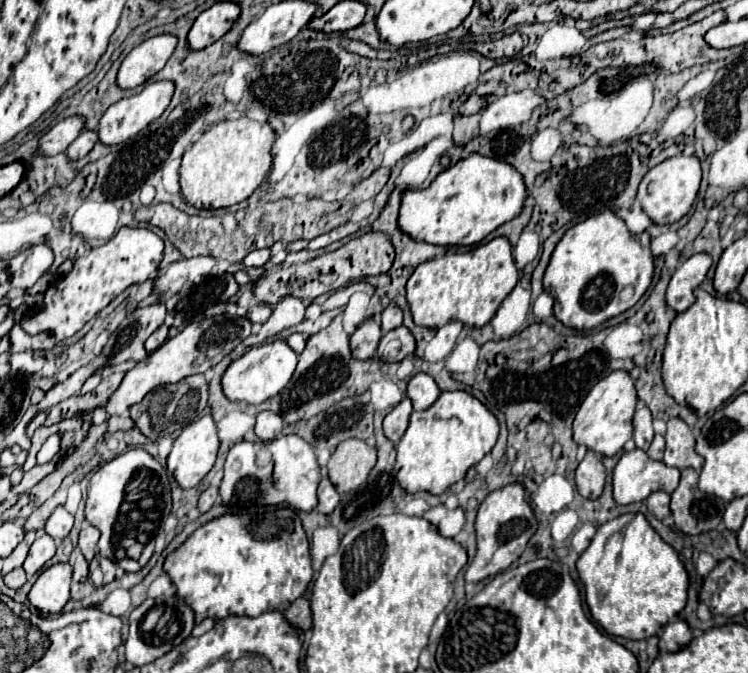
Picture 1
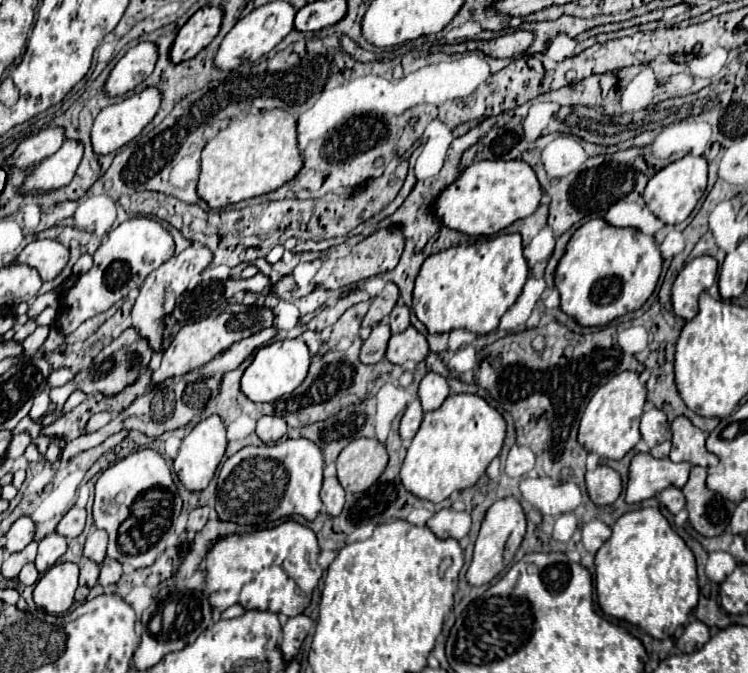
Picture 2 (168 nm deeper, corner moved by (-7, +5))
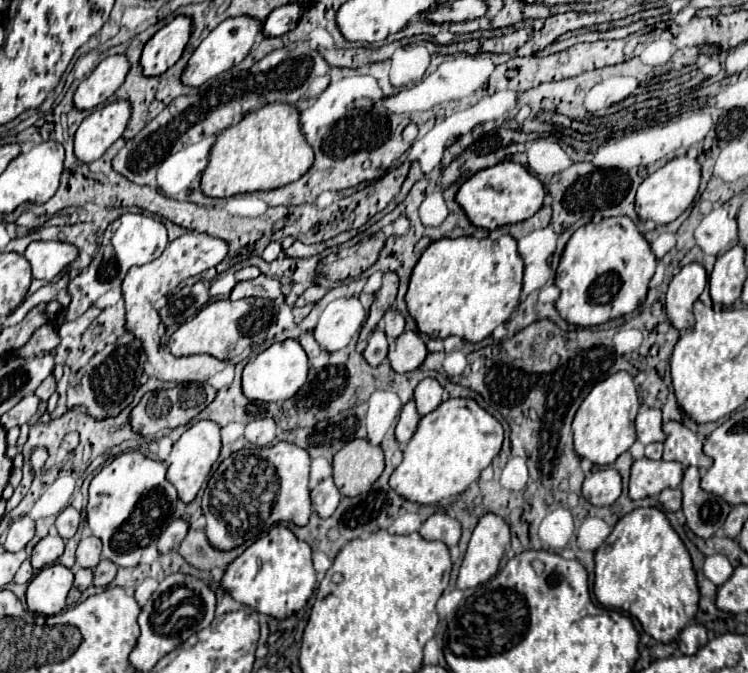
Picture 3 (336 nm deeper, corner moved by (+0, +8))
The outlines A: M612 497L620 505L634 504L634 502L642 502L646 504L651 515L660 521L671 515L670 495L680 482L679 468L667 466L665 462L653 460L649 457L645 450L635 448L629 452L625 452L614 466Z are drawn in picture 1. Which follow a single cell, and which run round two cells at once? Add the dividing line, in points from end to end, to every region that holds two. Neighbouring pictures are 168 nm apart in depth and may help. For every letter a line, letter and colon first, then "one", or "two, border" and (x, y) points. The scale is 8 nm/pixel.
A: two, border (670, 494), (666, 491), (655, 490), (643, 500)

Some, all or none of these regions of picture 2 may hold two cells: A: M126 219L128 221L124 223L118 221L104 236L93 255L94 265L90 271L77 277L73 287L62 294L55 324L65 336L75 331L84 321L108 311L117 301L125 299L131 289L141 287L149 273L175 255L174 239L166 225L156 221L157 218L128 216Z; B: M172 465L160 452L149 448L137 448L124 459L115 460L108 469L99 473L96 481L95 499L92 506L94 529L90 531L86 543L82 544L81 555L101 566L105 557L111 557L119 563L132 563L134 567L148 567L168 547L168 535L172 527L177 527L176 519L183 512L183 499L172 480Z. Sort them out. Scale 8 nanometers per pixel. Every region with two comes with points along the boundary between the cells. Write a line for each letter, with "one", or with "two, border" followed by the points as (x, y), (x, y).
A: one
B: two, border (94, 527), (102, 529), (108, 535), (106, 543), (107, 555)

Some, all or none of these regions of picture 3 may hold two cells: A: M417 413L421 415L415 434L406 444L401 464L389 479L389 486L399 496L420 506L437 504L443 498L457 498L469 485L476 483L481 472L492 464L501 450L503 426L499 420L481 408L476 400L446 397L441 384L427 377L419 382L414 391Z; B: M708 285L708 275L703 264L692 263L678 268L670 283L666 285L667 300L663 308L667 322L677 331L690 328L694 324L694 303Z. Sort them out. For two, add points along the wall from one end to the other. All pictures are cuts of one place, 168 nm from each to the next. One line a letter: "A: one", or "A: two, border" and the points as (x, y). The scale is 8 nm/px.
A: two, border (445, 396), (431, 411), (422, 416)
B: one

